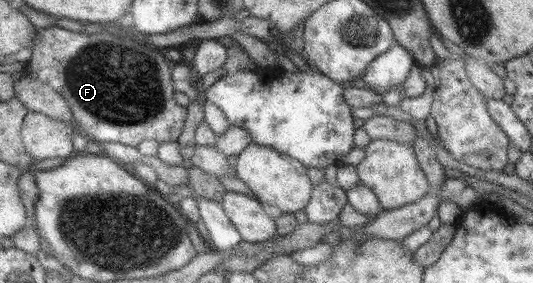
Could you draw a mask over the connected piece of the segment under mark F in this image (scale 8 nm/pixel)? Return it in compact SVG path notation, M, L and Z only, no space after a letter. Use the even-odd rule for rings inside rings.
M53 24L48 28L38 29L32 55L24 63L25 76L46 83L59 92L69 105L73 122L80 134L91 141L96 140L100 144L113 141L134 147L145 139L153 139L159 144L175 141L185 124L187 110L177 105L172 98L175 91L171 82L173 61L167 58L163 50L139 42L129 34L131 33L112 29L86 34Z

